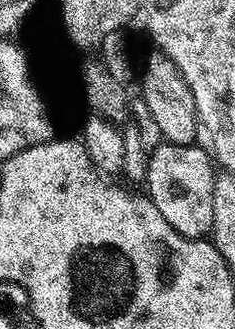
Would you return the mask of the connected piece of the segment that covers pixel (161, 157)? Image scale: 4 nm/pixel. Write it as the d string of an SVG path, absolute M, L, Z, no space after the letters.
M157 143L157 148L147 153L148 167L144 169L143 183L148 184L146 195L158 206L158 214L191 240L207 237L211 230L211 204L213 185L217 171L207 147L199 143Z

